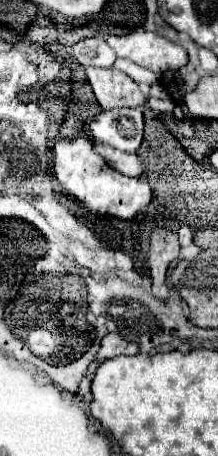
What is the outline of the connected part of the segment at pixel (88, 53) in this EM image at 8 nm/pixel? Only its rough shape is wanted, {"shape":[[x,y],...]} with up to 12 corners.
{"shape":[[100,37],[78,41],[72,53],[82,67],[112,67],[116,55]]}

